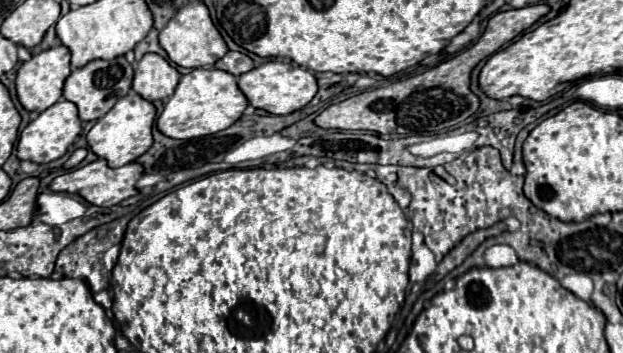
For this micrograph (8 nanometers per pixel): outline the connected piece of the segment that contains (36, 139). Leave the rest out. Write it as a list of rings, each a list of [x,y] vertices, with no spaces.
[[[68,100],[56,102],[54,106],[44,110],[36,120],[32,120],[22,130],[18,146],[16,146],[16,156],[20,160],[30,160],[30,162],[36,162],[36,164],[48,164],[52,160],[58,160],[60,156],[66,154],[68,146],[78,138],[80,130],[82,128],[80,128],[80,118],[78,118],[76,106]]]

